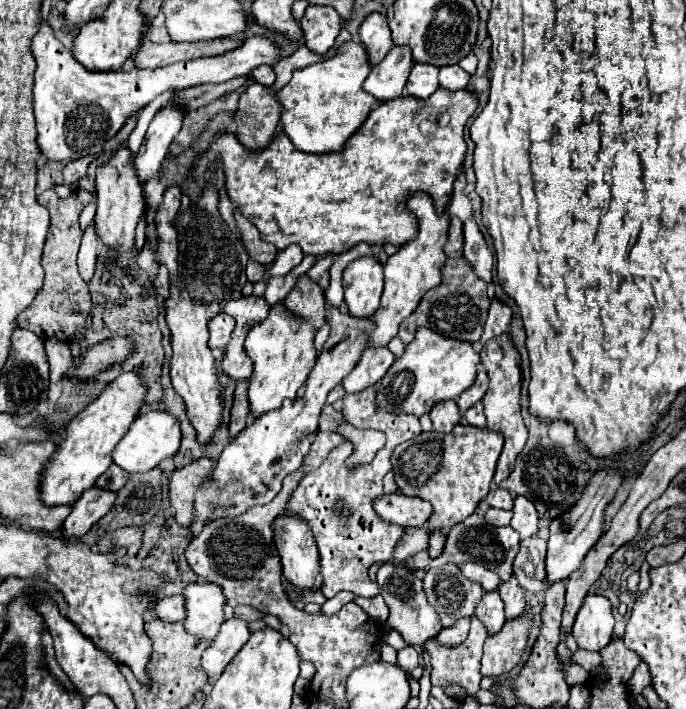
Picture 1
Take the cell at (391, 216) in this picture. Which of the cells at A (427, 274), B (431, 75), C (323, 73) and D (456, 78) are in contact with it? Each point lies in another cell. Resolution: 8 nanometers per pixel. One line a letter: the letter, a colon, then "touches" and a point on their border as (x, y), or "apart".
A: touches (415, 216)
B: touches (422, 97)
C: touches (327, 152)
D: touches (452, 91)

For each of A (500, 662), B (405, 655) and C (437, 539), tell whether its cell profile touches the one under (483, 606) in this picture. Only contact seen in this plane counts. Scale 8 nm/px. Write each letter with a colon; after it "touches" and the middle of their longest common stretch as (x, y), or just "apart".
A: touches (499, 630)
B: apart
C: apart

